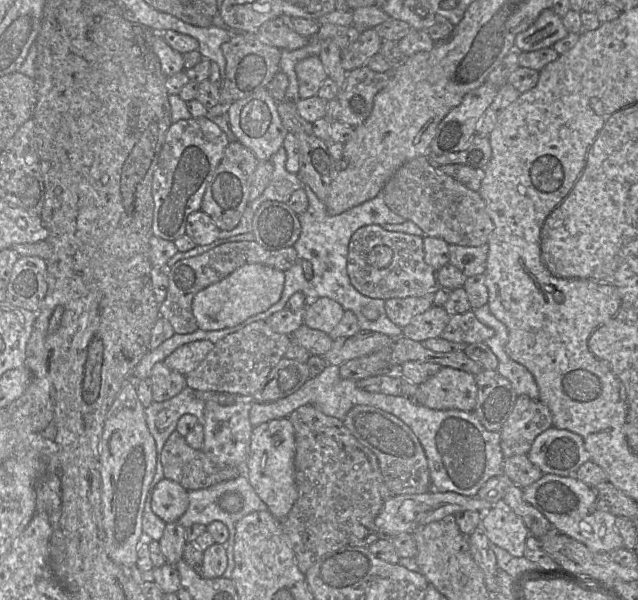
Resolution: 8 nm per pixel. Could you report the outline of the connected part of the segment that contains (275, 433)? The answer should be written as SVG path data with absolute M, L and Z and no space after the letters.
M288 418L274 419L253 427L250 453L245 463L245 475L255 493L267 505L268 511L283 520L298 498L295 484L295 432Z

